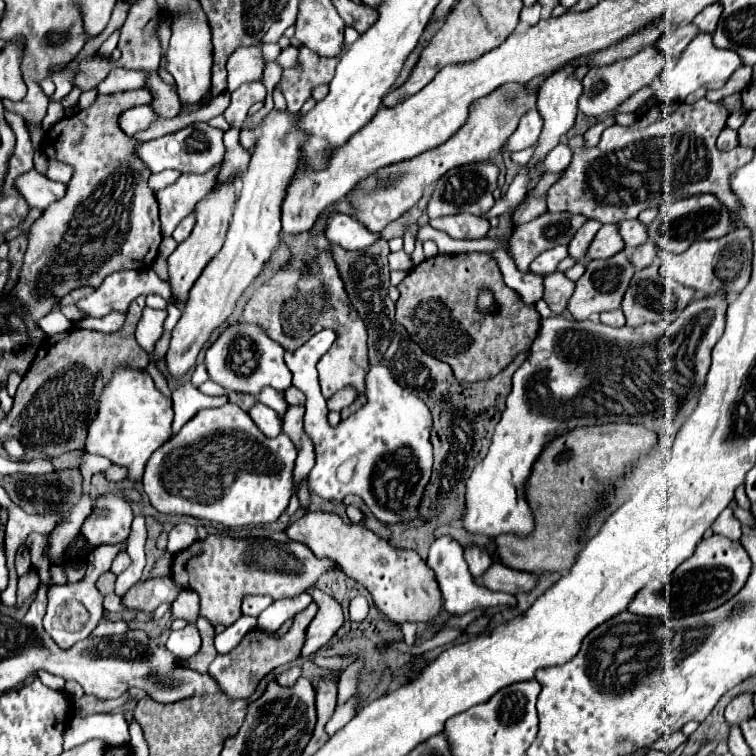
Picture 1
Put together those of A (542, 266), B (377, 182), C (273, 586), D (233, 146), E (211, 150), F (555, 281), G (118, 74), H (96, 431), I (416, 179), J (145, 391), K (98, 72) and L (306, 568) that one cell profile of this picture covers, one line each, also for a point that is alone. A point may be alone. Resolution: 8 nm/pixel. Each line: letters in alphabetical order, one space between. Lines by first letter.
A
B I
C L
D
E
F
G
H J
K

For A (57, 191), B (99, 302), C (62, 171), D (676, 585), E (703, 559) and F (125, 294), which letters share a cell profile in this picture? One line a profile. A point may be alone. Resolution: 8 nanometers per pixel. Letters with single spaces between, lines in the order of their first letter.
A
B F
C
D E

